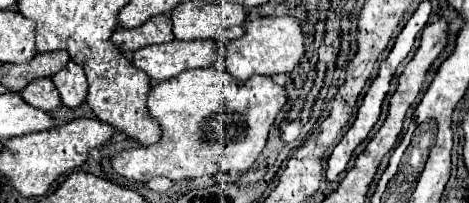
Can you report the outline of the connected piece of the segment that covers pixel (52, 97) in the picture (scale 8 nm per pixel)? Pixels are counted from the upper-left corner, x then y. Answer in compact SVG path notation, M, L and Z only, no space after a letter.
M38 78L34 82L30 82L22 94L20 94L30 106L44 110L44 112L52 112L60 106L60 94L56 90L56 86L52 84L50 78Z

